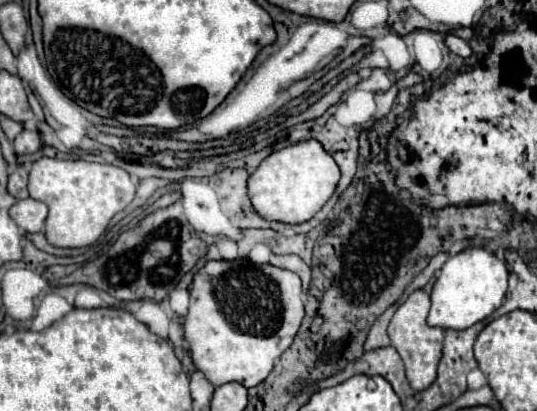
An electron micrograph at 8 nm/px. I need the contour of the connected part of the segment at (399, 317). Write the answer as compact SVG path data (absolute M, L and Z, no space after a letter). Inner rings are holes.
M415 290L407 302L403 302L397 312L393 314L391 322L389 322L389 338L391 338L391 346L397 348L399 356L405 362L405 370L407 370L407 380L411 384L413 390L425 390L427 386L433 384L433 380L437 378L437 364L441 358L441 346L443 346L443 336L445 336L445 328L435 328L427 324L427 314L431 308L431 300L423 290Z

